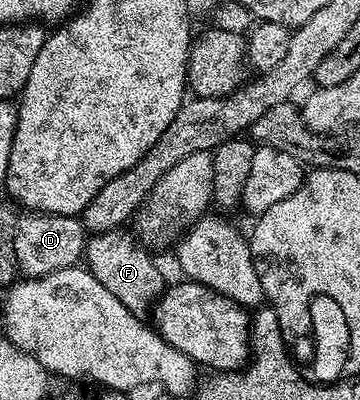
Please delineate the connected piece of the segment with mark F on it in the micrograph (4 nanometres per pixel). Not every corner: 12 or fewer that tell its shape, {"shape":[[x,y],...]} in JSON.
{"shape":[[126,229],[91,234],[84,263],[142,317],[168,280]]}

